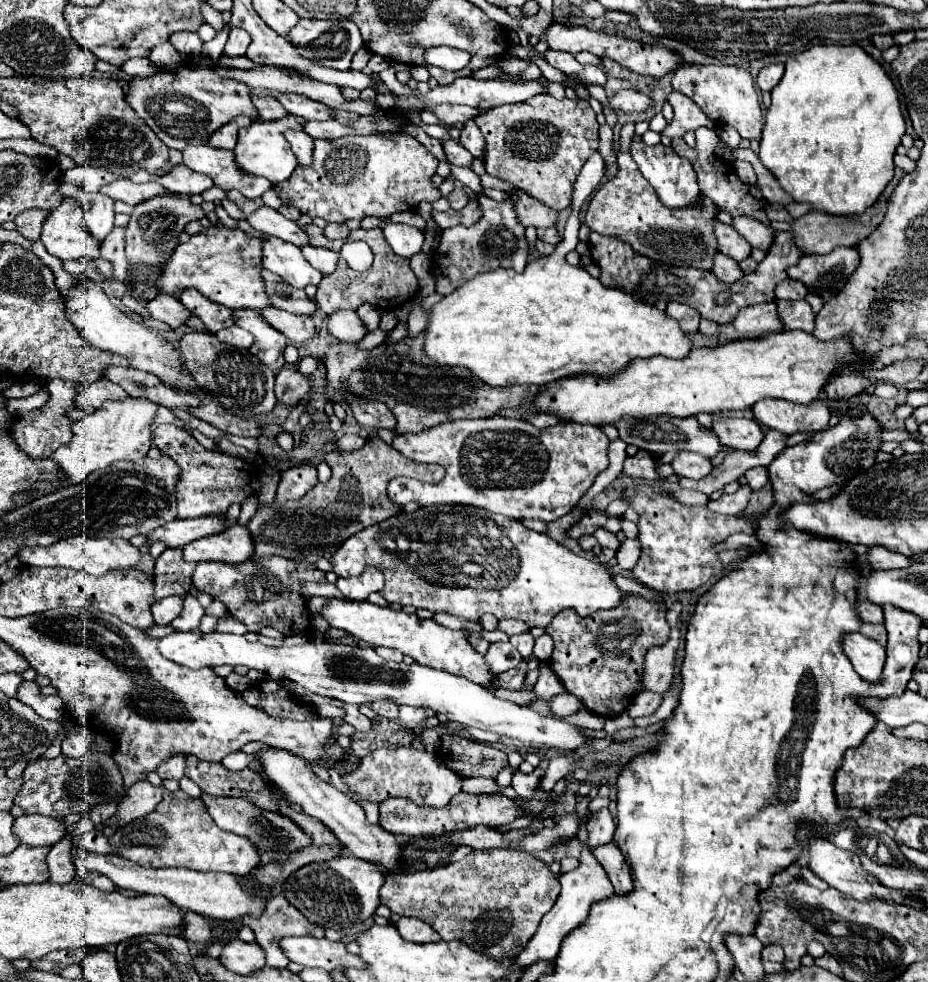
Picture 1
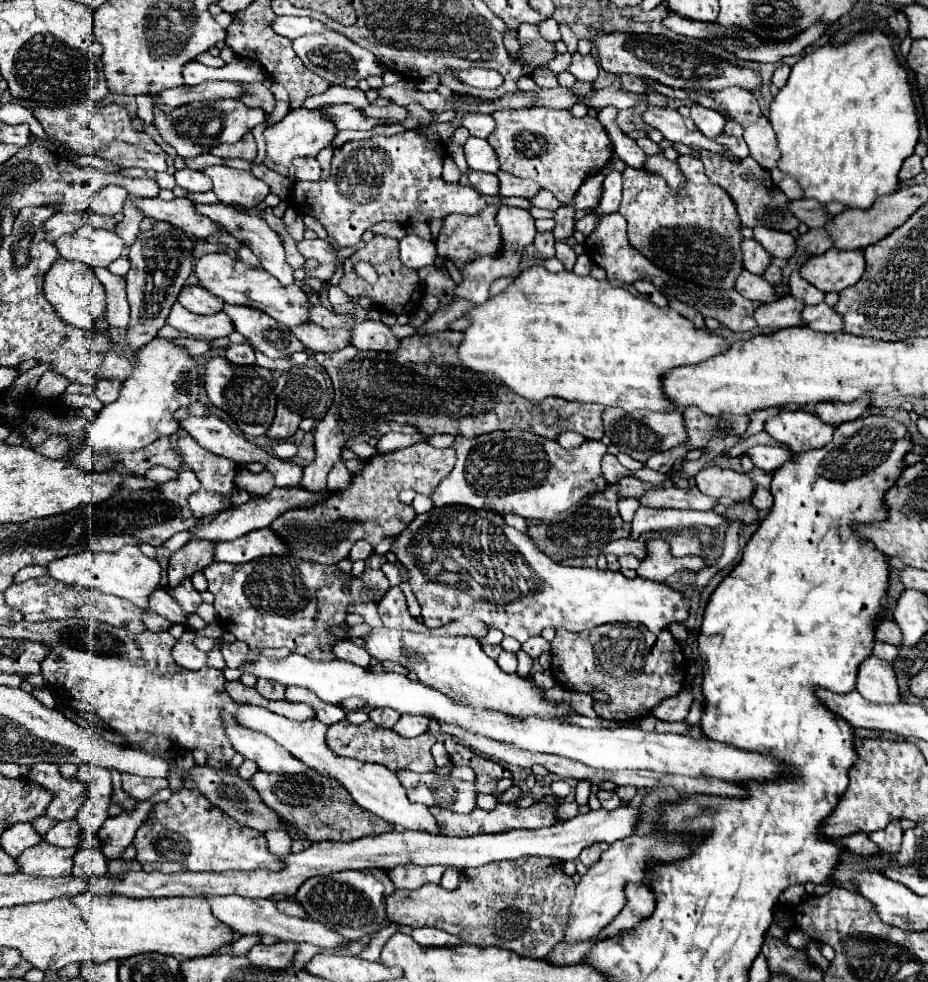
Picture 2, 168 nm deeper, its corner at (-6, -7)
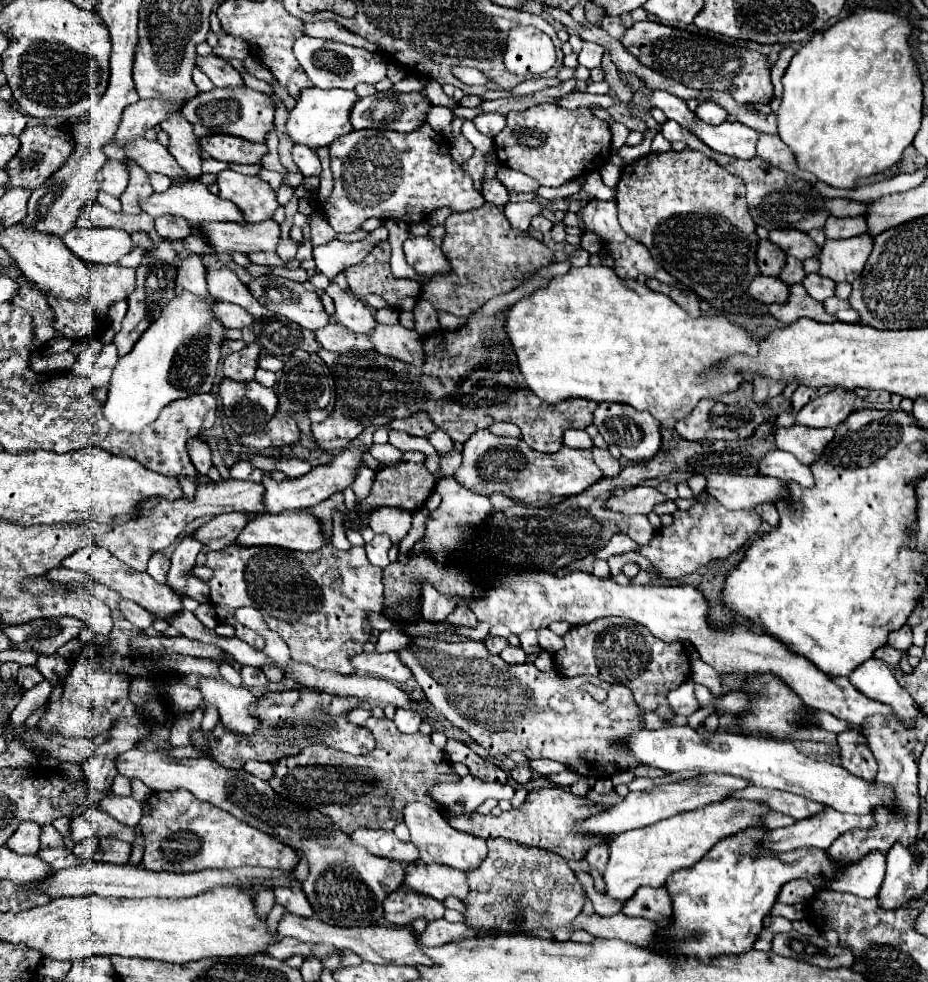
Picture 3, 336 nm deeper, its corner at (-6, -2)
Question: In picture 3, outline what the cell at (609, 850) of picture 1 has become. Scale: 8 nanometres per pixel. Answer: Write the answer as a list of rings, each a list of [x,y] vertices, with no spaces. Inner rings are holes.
[[[643,886],[635,892],[633,898],[623,904],[621,914],[631,918],[647,918],[653,924],[661,926],[671,916],[671,898],[665,894],[665,888]]]

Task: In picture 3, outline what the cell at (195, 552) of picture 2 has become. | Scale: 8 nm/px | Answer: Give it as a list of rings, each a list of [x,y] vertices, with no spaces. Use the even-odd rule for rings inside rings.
[[[243,512],[221,514],[197,528],[193,538],[199,540],[205,550],[223,550],[229,544],[233,544],[233,538],[237,538],[237,534],[243,530],[247,522],[249,518],[245,518]]]

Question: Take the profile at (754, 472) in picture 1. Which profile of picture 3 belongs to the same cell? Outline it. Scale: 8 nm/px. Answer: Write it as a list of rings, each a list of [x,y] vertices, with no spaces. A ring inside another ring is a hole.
[[[763,502],[763,504],[757,504],[755,510],[757,510],[757,514],[759,514],[759,516],[769,524],[769,526],[777,526],[777,522],[779,522],[779,514],[777,514],[775,504]]]

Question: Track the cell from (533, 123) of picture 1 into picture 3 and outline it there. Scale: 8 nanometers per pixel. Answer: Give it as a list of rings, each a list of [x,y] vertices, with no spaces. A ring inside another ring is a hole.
[[[537,104],[523,112],[509,112],[507,126],[493,138],[495,154],[501,164],[535,178],[543,186],[563,186],[593,170],[599,170],[611,158],[609,124],[597,120],[589,108],[565,110],[557,104]]]

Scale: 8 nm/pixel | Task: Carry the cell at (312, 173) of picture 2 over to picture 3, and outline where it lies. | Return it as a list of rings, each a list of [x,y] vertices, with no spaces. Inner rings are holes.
[[[293,146],[293,162],[297,164],[297,168],[303,176],[321,174],[321,162],[319,162],[317,154],[305,146]]]

